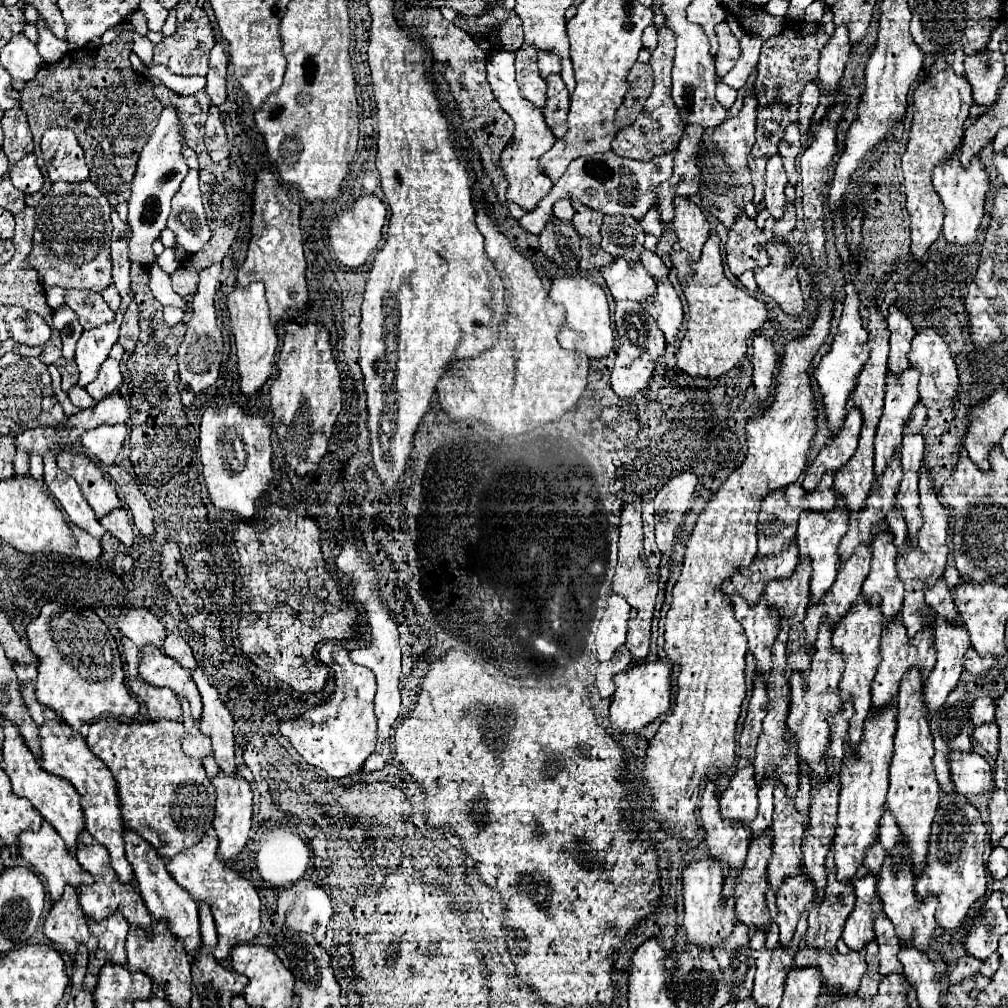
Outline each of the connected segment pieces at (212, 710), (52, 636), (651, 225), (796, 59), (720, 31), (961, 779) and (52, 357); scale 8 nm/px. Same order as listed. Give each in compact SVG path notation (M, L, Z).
M210 680L208 684L198 684L200 696L202 696L202 720L200 720L200 730L212 740L212 750L214 750L214 758L216 764L222 768L222 772L226 774L236 774L238 772L238 762L236 762L236 752L234 752L234 718L228 718L228 704L226 700L218 700L218 692L214 692L214 688L210 688Z
M60 596L60 602L48 602L42 606L40 616L28 626L26 636L30 640L30 650L38 656L38 678L36 678L36 696L38 702L52 708L66 724L74 730L80 730L82 724L92 724L100 716L126 716L134 718L138 714L138 702L128 694L124 686L122 660L114 636L108 626L92 610L66 604Z
M650 208L650 212L640 220L640 226L642 226L642 230L644 230L646 234L656 236L658 240L660 240L660 238L664 236L664 232L666 232L666 226L660 224L660 220L658 220L658 212L656 212L654 208Z
M788 22L778 36L772 36L764 42L758 62L758 76L754 82L754 96L758 100L758 128L756 144L750 152L750 172L754 184L752 204L756 210L764 210L764 180L766 180L766 162L770 156L778 154L778 142L782 140L786 128L798 122L800 94L808 82L818 82L818 56L830 36L810 22Z
M720 22L716 26L716 36L720 42L720 50L716 54L716 74L722 78L736 64L736 60L740 56L740 46L738 46L736 36L730 32L726 22Z
M952 752L950 754L950 772L956 792L960 796L992 796L994 776L988 760L978 752Z
M60 342L60 348L58 344L44 344L42 348L38 348L38 358L44 362L44 364L56 364L56 360L62 356L62 342Z

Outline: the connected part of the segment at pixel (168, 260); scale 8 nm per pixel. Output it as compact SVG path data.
M166 248L160 256L158 256L158 260L156 260L156 264L166 272L166 274L174 274L176 270L178 270L178 262L176 262L176 258L174 258L174 250L172 248Z

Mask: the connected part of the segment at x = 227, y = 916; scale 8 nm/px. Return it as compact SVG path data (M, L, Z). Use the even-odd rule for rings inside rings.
M204 836L196 846L182 850L178 856L174 856L166 868L170 876L184 888L196 902L206 902L212 910L216 932L218 932L218 944L214 948L214 958L224 960L228 958L230 950L236 944L252 942L258 936L260 930L260 896L252 882L238 876L228 864L222 864L216 860L216 846L218 838Z

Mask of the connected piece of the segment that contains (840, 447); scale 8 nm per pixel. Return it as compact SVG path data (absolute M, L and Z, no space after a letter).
M854 408L846 416L846 424L844 424L842 432L834 440L830 440L820 450L816 460L808 466L808 472L806 472L804 482L802 482L806 492L814 492L814 488L818 486L820 478L826 472L834 472L836 474L840 468L846 466L846 462L852 458L852 454L854 454L854 450L858 446L860 426L862 426L862 414Z

